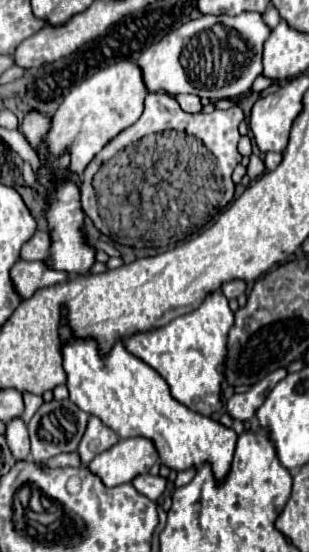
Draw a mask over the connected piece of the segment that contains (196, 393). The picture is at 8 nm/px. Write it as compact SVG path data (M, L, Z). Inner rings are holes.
M214 290L202 304L184 316L174 318L162 328L152 328L146 332L134 332L124 340L130 354L152 366L170 386L172 398L188 406L190 410L210 416L220 410L220 384L224 380L224 358L226 358L226 338L234 324L234 312L228 306L228 298Z

